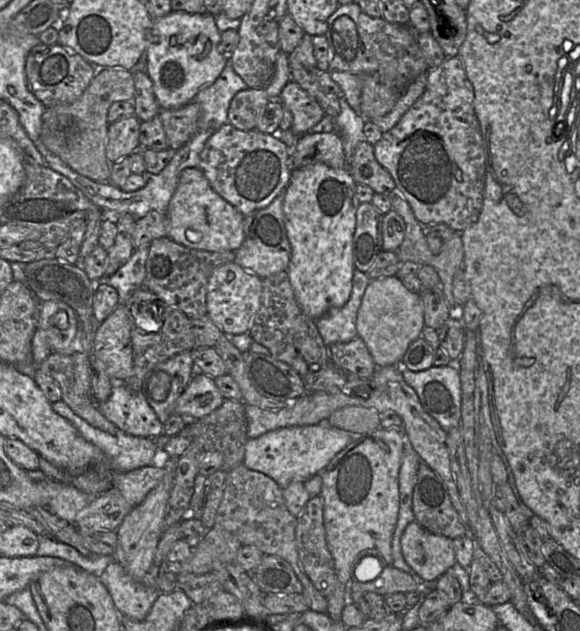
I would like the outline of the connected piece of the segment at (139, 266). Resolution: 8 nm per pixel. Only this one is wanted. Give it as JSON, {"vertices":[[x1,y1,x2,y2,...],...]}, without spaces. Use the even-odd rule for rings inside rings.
{"vertices":[[145,243,134,249,128,261,115,273,99,280,99,282,103,281,117,291,119,303,125,304,137,289,143,287,149,247,150,243]]}

